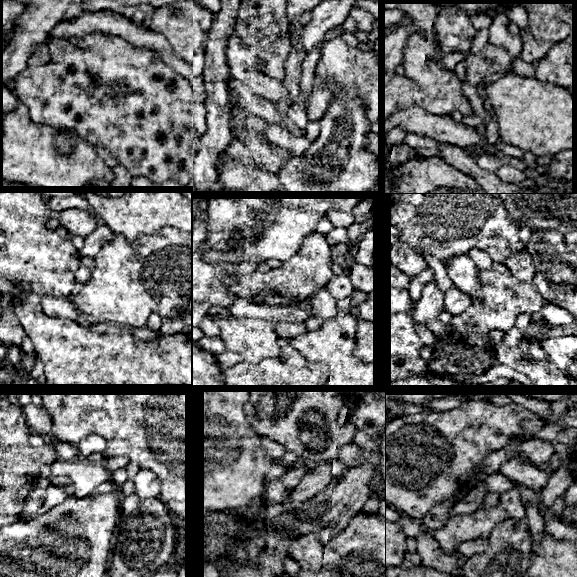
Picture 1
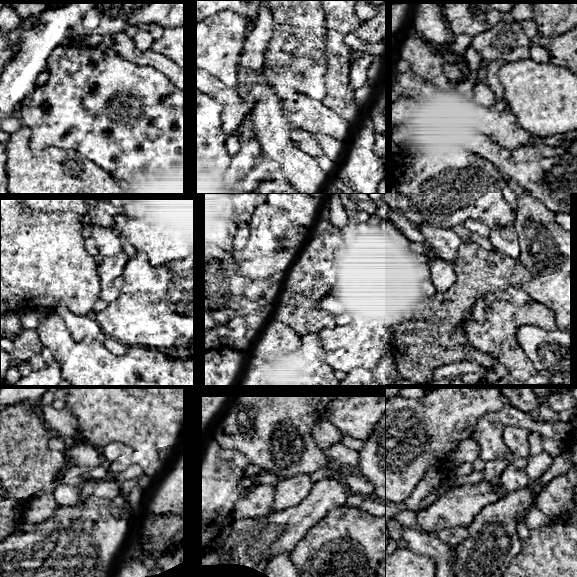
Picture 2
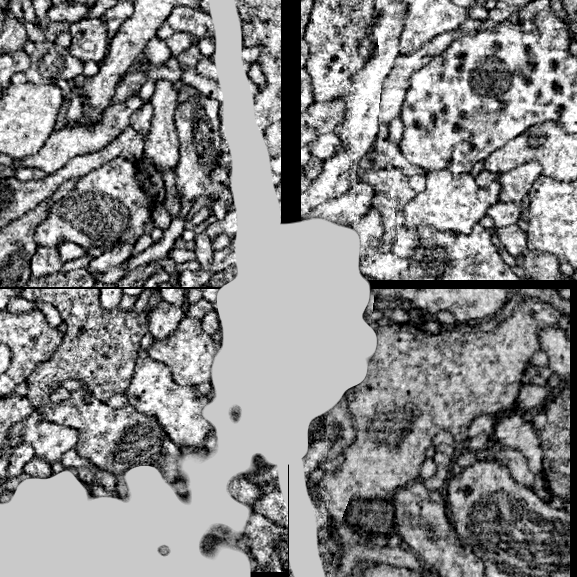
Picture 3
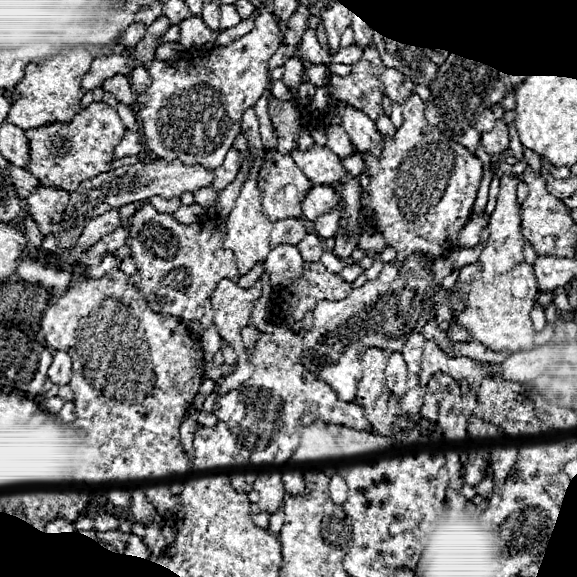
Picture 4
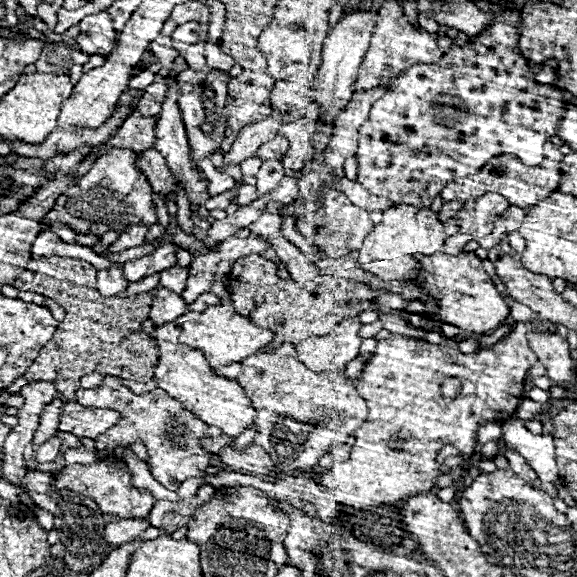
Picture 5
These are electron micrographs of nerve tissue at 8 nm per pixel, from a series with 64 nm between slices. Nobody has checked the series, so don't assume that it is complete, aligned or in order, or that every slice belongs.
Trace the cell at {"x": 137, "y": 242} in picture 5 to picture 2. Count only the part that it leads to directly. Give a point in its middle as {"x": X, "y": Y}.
{"x": 445, "y": 242}

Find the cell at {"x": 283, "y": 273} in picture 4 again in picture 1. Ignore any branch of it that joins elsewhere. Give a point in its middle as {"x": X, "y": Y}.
{"x": 325, "y": 306}

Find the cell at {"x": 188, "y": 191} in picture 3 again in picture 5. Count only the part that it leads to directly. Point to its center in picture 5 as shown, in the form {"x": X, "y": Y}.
{"x": 202, "y": 105}

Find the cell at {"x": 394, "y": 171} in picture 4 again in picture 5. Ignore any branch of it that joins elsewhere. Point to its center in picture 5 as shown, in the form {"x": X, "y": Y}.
{"x": 115, "y": 194}

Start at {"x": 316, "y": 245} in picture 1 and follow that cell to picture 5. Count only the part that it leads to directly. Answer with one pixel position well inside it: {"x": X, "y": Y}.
{"x": 299, "y": 303}

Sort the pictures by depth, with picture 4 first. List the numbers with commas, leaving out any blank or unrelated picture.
4, 1, 2, 3, 5

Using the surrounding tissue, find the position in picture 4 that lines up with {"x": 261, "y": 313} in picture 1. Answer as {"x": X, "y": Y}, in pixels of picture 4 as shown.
{"x": 257, "y": 307}

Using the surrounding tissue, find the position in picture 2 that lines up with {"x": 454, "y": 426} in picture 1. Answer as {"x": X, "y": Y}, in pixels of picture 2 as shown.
{"x": 434, "y": 409}

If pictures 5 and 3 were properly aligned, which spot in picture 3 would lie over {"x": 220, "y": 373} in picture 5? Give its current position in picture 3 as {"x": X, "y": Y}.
{"x": 187, "y": 391}

